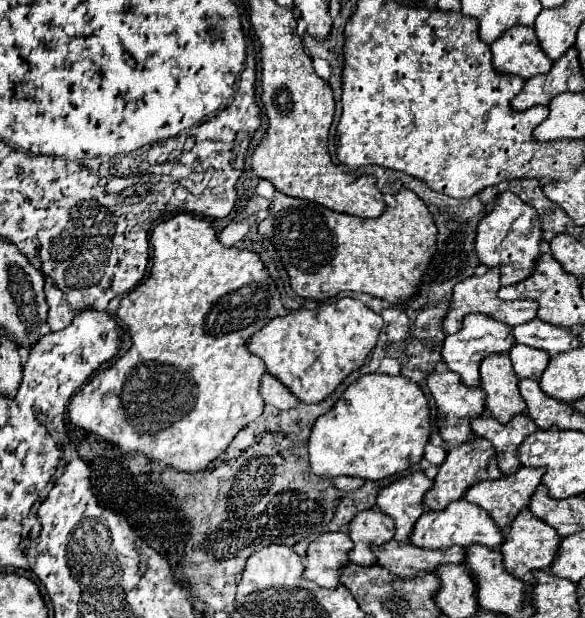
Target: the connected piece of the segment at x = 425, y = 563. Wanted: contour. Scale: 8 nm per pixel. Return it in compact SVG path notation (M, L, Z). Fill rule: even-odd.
M388 541L382 547L372 547L378 565L392 571L396 577L412 577L422 571L432 571L442 563L462 563L464 549L462 547L448 547L444 551L428 551L414 547L412 543L398 543Z

